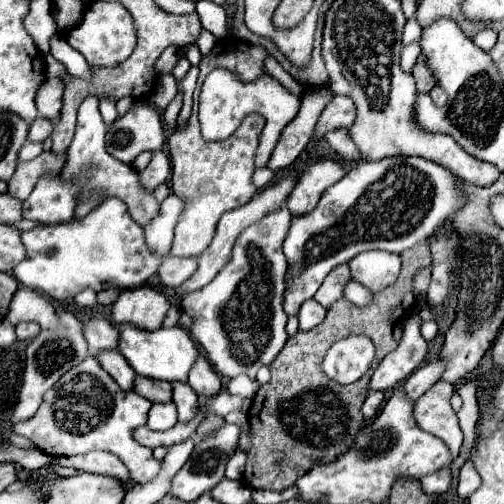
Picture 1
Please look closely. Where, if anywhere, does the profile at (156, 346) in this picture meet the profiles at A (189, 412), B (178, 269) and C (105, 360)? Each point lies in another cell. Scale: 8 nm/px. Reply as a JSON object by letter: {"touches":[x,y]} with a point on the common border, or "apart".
{"A":{"touches":[179,382]},"B":"apart","C":{"touches":[128,362]}}

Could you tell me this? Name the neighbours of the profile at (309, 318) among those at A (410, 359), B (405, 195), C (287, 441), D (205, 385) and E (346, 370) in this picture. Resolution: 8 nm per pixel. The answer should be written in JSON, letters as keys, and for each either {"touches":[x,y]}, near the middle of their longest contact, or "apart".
{"A":"apart","B":{"touches":[303,303]},"C":{"touches":[314,327]},"D":"apart","E":"apart"}

